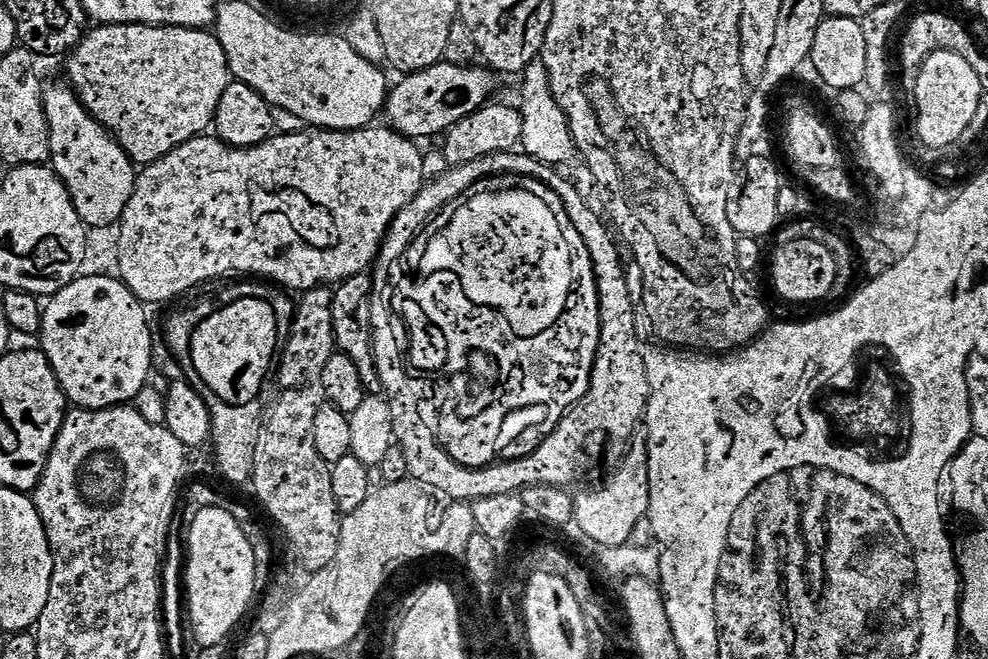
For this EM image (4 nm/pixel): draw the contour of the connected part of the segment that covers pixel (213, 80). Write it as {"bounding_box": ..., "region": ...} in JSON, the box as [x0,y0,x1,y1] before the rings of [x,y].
{"bounding_box":[67,26,230,166],"region":[[[96,26],[71,49],[68,58],[67,79],[81,104],[140,166],[201,135],[207,129],[204,127],[213,123],[218,102],[230,82],[228,59],[219,38],[202,28]]]}

